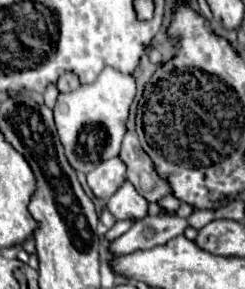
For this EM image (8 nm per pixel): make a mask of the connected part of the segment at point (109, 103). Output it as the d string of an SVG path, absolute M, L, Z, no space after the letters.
M106 67L92 85L80 85L72 93L58 95L54 119L66 157L76 171L88 173L100 161L118 157L134 97L136 97L136 79L112 67Z

